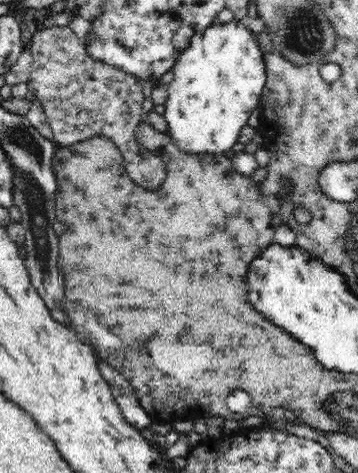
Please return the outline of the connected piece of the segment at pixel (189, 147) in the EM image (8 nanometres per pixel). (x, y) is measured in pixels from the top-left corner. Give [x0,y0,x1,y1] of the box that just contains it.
[164,21,267,155]

